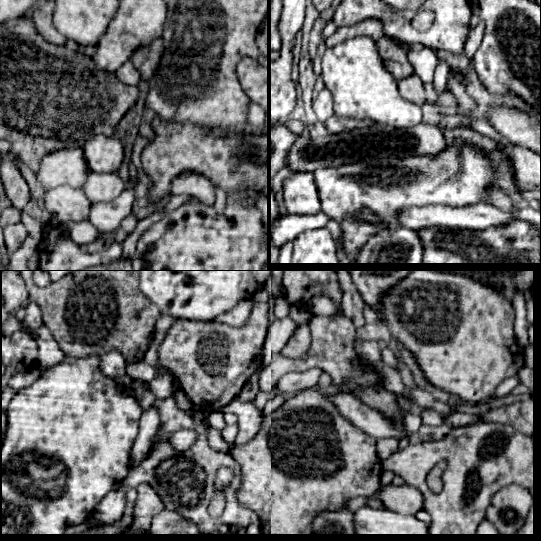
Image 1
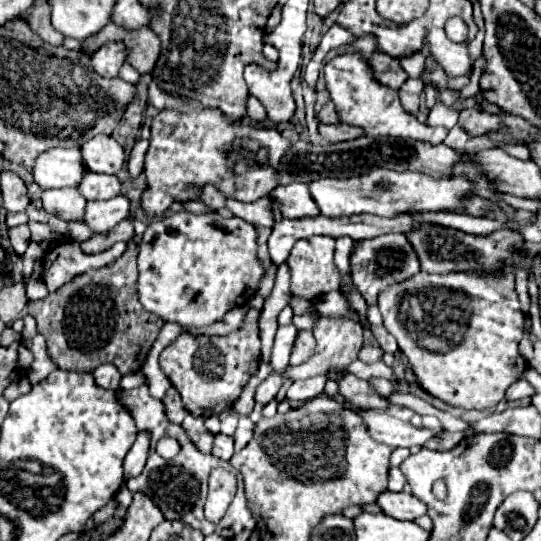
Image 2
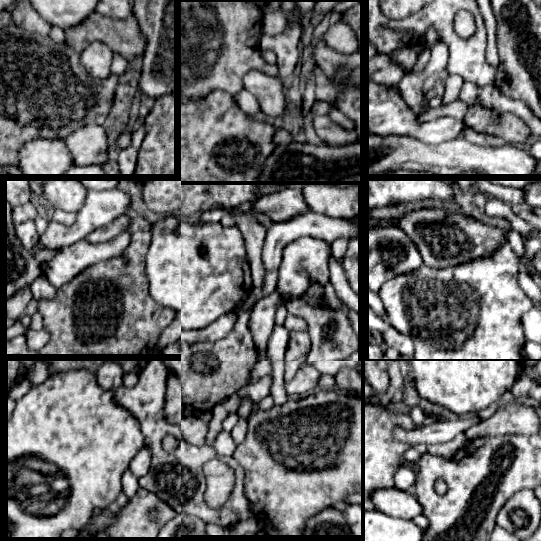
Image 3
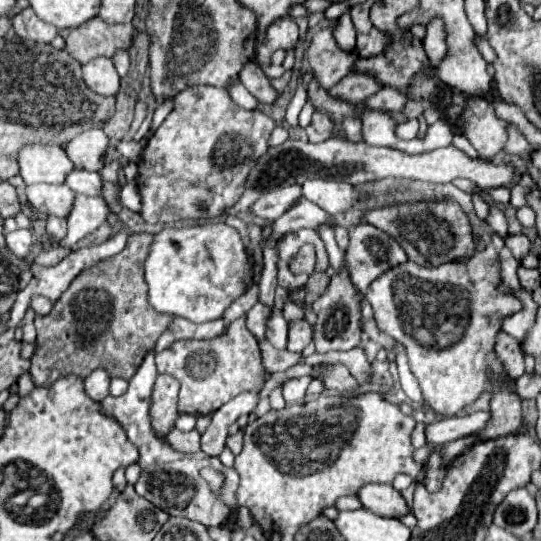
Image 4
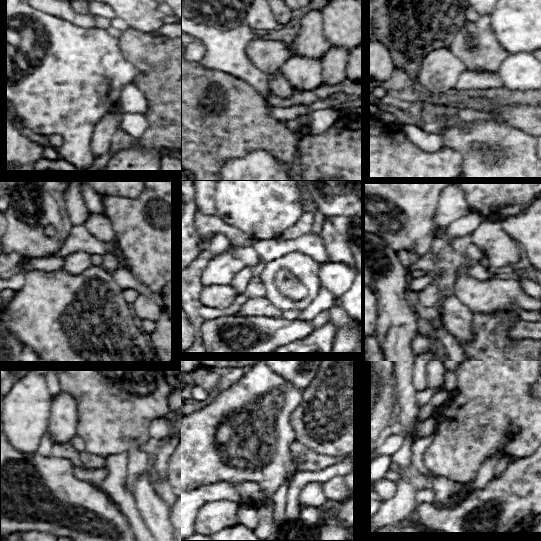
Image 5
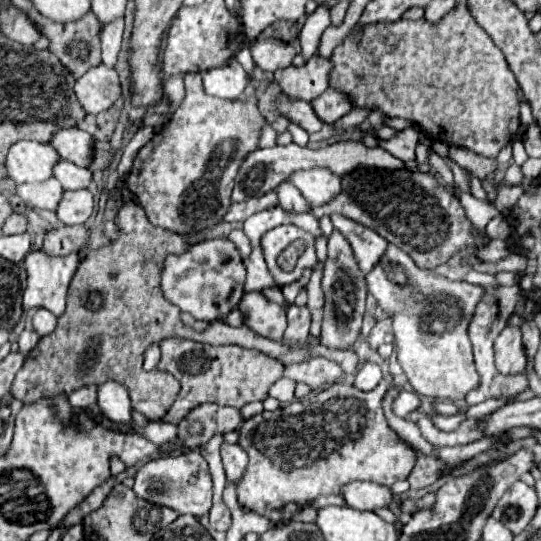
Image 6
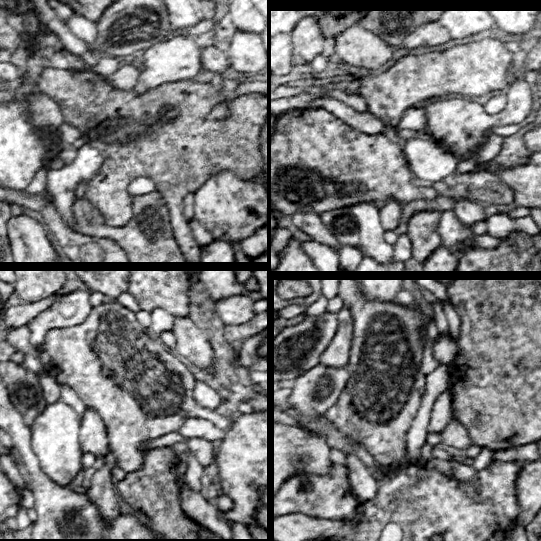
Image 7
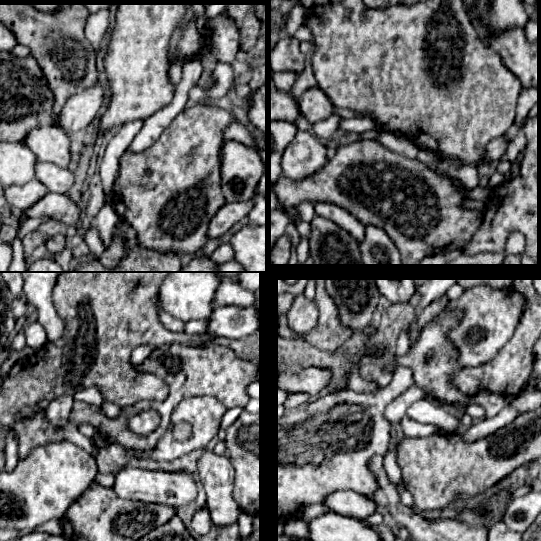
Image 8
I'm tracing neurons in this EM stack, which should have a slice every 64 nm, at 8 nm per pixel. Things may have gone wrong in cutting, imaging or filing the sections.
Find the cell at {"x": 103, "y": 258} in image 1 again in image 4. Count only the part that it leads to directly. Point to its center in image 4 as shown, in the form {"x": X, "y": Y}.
{"x": 50, "y": 282}

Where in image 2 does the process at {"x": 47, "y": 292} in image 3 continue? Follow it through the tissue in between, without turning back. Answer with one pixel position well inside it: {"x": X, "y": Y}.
{"x": 36, "y": 290}

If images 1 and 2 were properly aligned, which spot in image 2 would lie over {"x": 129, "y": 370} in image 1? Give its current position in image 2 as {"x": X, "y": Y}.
{"x": 127, "y": 378}

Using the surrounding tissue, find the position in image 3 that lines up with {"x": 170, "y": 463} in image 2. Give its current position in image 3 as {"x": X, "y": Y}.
{"x": 177, "y": 458}

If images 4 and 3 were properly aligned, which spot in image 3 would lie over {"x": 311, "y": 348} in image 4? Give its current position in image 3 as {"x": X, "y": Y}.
{"x": 308, "y": 352}

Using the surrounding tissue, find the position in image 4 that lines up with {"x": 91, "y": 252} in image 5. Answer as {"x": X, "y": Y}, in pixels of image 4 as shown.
{"x": 226, "y": 435}

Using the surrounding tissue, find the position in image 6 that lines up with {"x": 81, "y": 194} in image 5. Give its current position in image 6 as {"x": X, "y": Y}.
{"x": 167, "y": 436}

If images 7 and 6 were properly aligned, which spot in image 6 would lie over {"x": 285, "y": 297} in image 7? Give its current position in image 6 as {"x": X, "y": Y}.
{"x": 292, "y": 267}

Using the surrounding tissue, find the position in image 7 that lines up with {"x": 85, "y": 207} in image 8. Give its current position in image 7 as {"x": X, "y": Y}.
{"x": 259, "y": 69}

